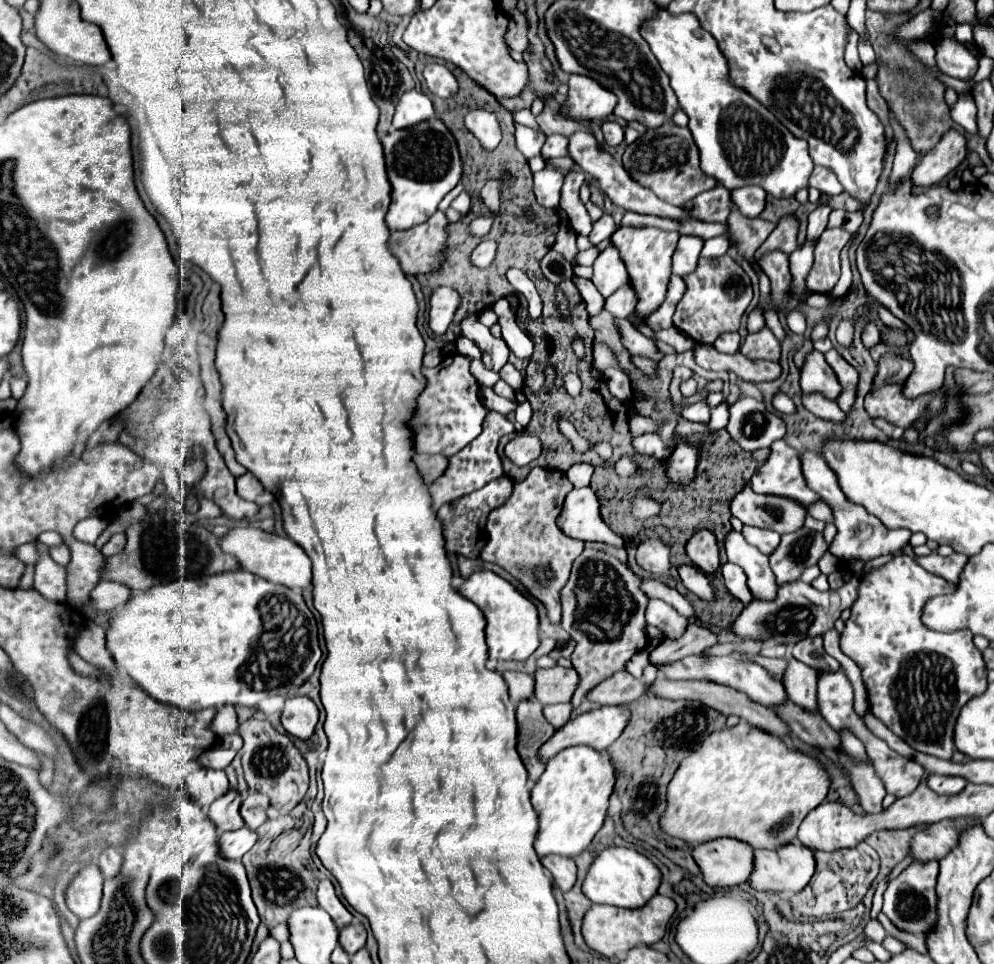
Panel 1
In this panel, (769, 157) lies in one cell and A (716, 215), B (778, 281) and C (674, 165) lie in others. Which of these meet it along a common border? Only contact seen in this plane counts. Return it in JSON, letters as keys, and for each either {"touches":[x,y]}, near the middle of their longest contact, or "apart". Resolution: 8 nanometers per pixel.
{"A":{"touches":[724,186]},"B":"apart","C":{"touches":[699,156]}}

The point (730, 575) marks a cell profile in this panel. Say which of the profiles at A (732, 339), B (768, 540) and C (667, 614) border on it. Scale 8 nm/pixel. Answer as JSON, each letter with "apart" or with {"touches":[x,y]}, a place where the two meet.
{"A":"apart","B":"apart","C":"apart"}

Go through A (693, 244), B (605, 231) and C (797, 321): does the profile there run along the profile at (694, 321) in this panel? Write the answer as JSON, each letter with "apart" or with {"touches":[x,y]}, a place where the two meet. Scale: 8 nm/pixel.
{"A":{"touches":[694,268]},"B":"apart","C":"apart"}

